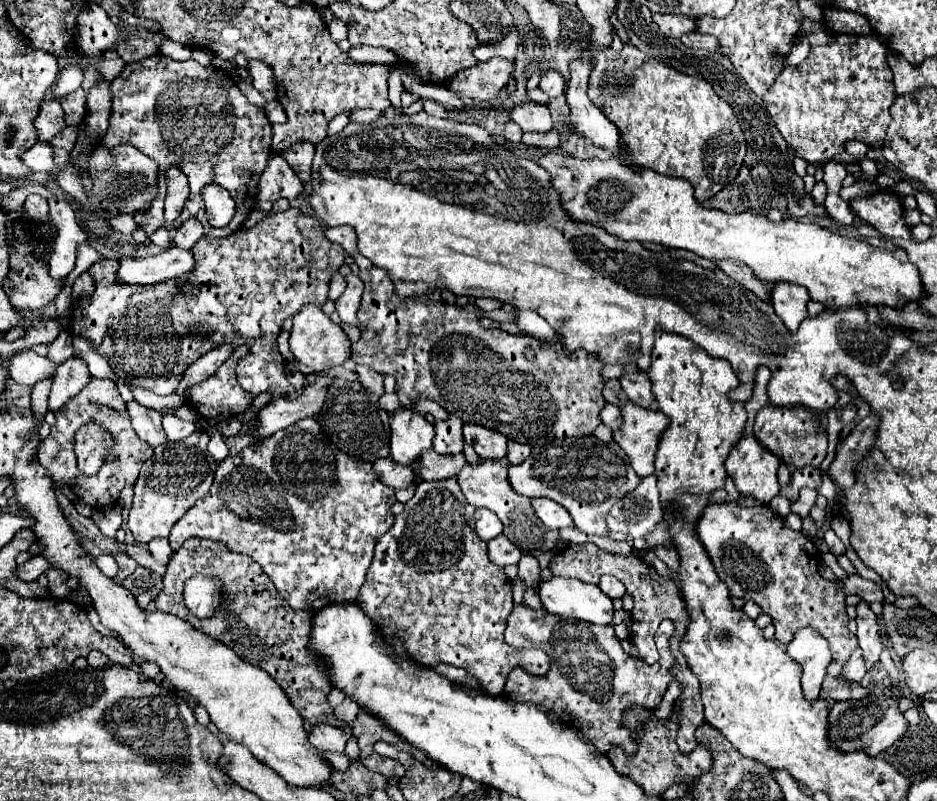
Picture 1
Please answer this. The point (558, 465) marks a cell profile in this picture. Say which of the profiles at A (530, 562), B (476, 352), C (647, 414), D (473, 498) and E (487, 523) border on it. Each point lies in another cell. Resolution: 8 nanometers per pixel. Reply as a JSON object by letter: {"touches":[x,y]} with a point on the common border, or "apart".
{"A":"apart","B":{"touches":[560,438]},"C":{"touches":[629,459]},"D":{"touches":[513,487]},"E":"apart"}

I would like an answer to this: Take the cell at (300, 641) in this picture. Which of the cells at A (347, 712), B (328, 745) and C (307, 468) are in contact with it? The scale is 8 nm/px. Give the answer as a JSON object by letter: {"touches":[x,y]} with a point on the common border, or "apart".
{"A":{"touches":[336,717]},"B":{"touches":[326,723]},"C":{"touches":[254,561]}}

